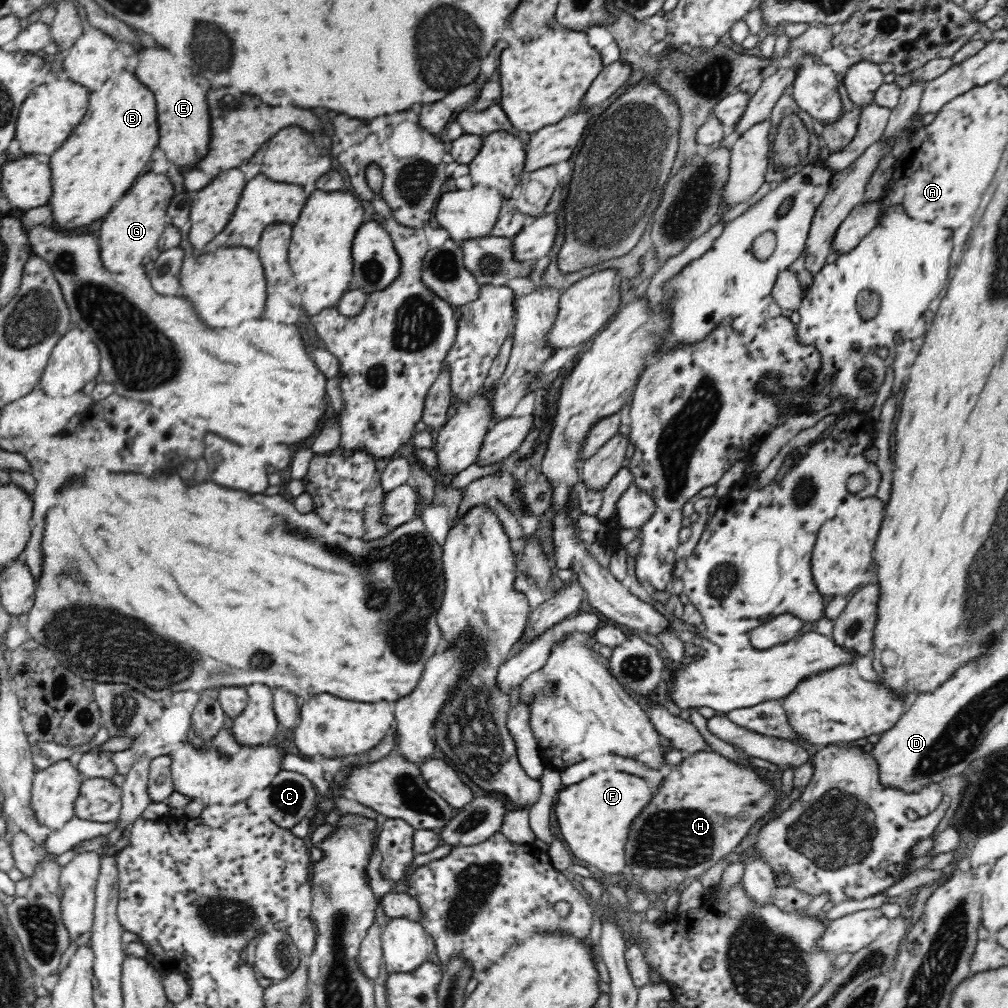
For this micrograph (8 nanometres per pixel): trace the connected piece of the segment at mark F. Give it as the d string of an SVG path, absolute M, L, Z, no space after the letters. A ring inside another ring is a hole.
M624 772L594 774L560 790L553 812L574 861L602 877L622 872L625 869L624 844L630 822L640 814L650 798L652 792L641 777Z

